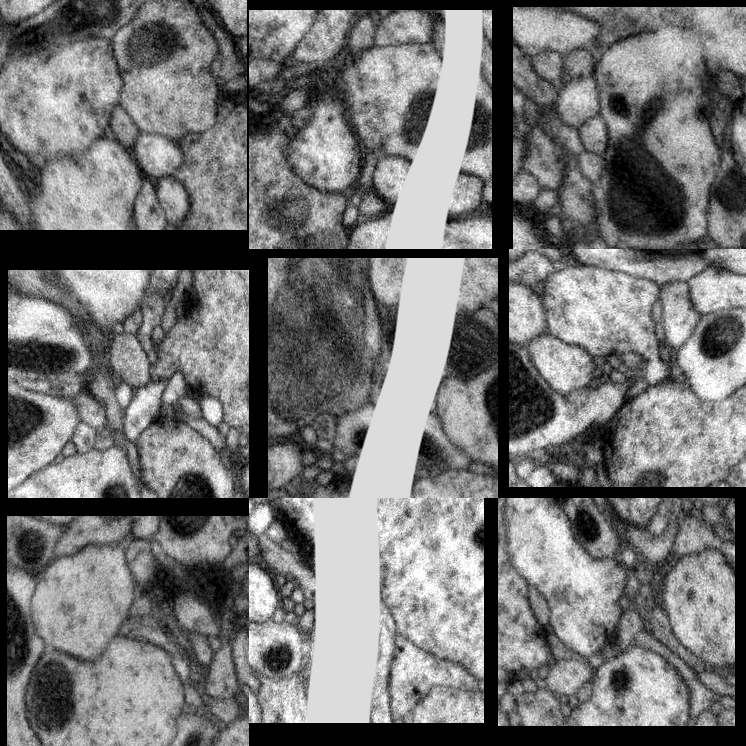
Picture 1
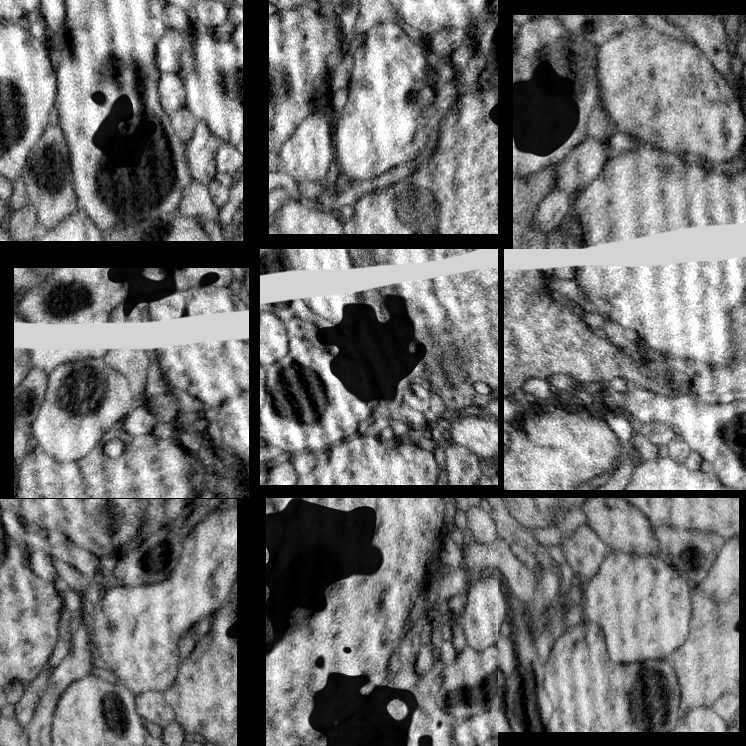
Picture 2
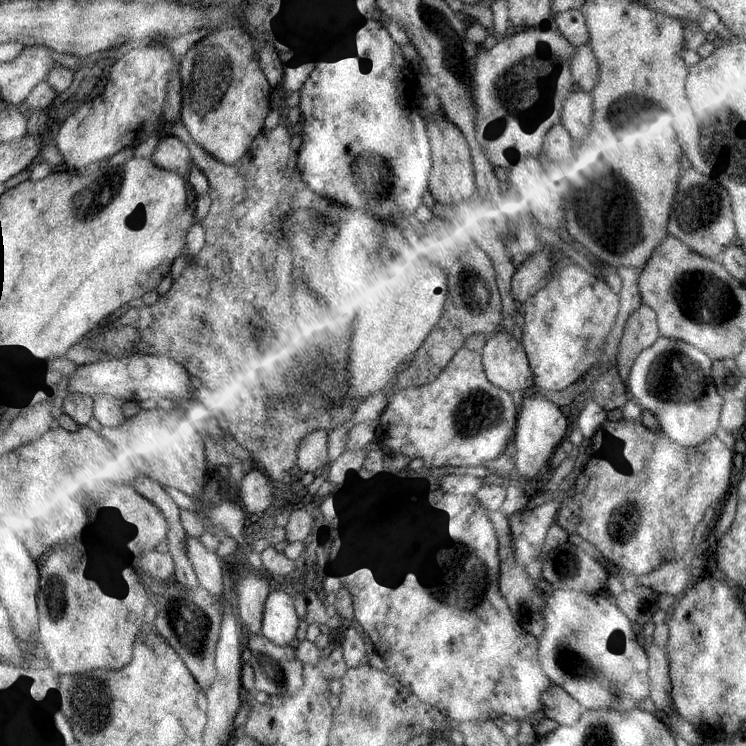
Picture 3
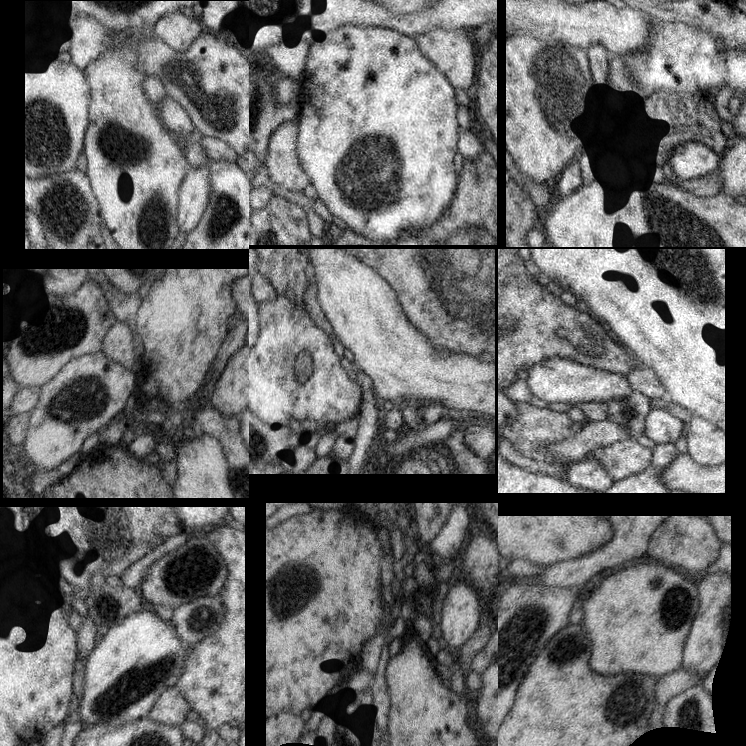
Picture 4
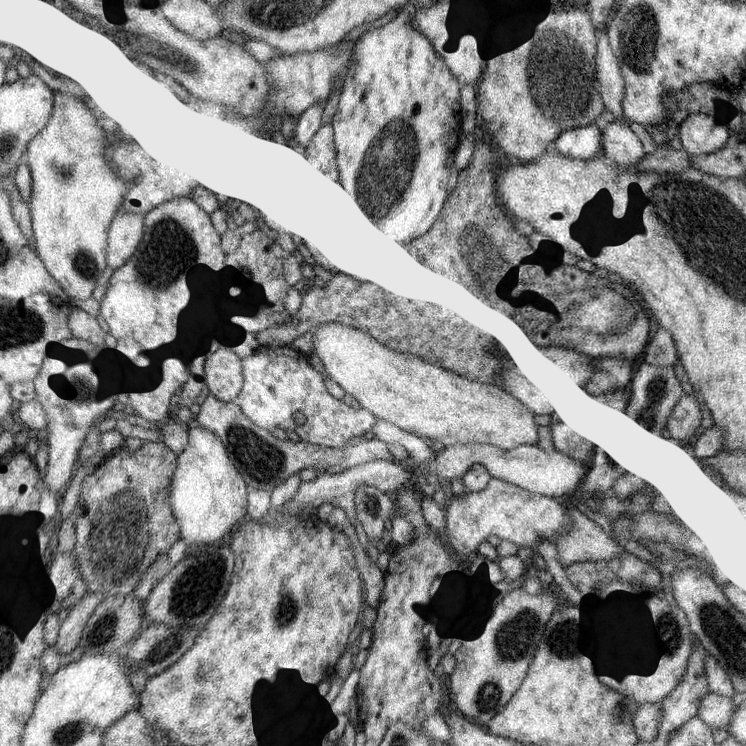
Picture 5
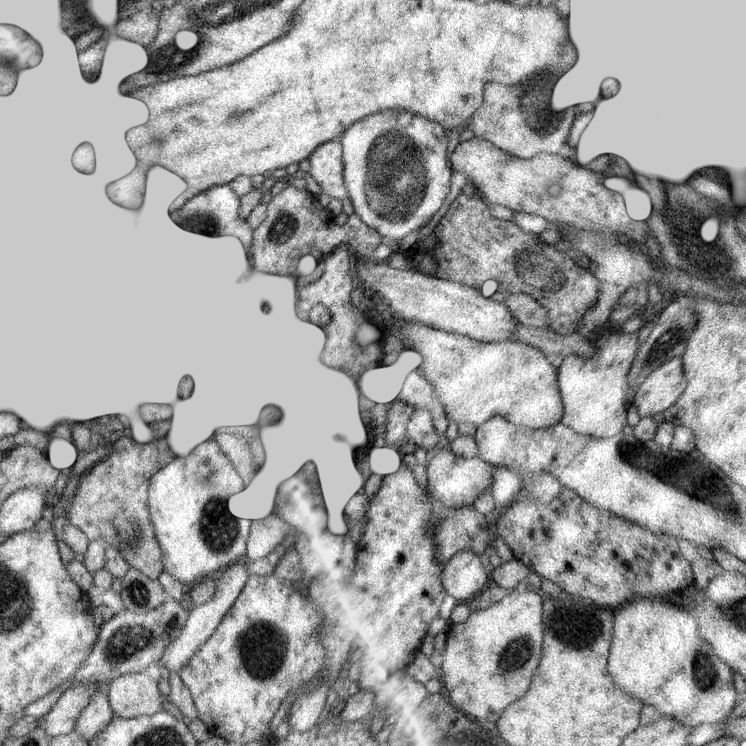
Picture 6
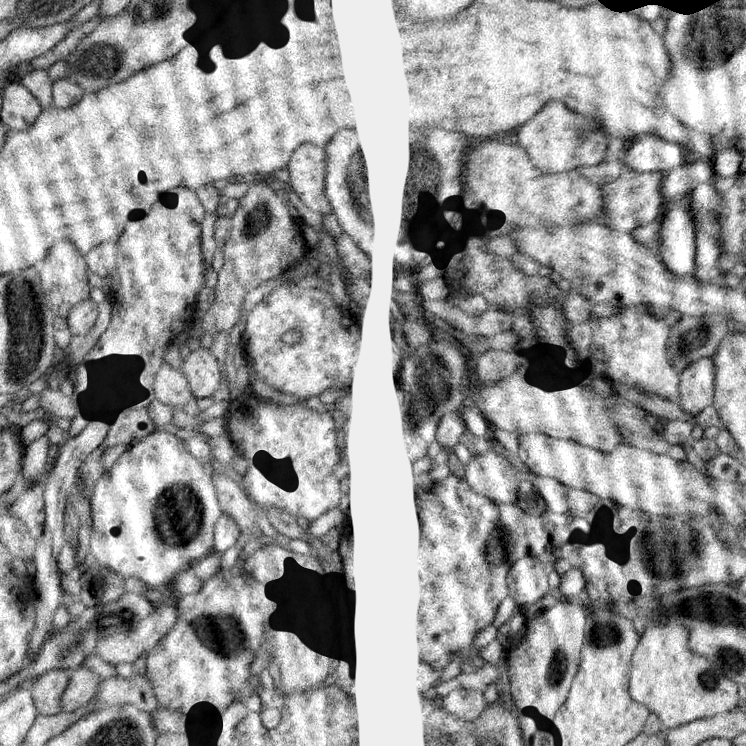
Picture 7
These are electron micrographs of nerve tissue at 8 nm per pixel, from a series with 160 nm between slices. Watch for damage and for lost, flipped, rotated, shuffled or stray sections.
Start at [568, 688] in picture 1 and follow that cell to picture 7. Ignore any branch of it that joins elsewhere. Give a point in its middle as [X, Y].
[84, 684]

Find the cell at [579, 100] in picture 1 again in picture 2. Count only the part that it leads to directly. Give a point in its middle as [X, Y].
[171, 54]

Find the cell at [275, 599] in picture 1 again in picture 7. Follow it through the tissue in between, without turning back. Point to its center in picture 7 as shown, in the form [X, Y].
[528, 580]

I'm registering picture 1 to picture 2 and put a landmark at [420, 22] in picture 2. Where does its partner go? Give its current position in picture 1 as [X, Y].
[284, 50]

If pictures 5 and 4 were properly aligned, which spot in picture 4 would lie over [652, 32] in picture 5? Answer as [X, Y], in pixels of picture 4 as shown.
[651, 55]

